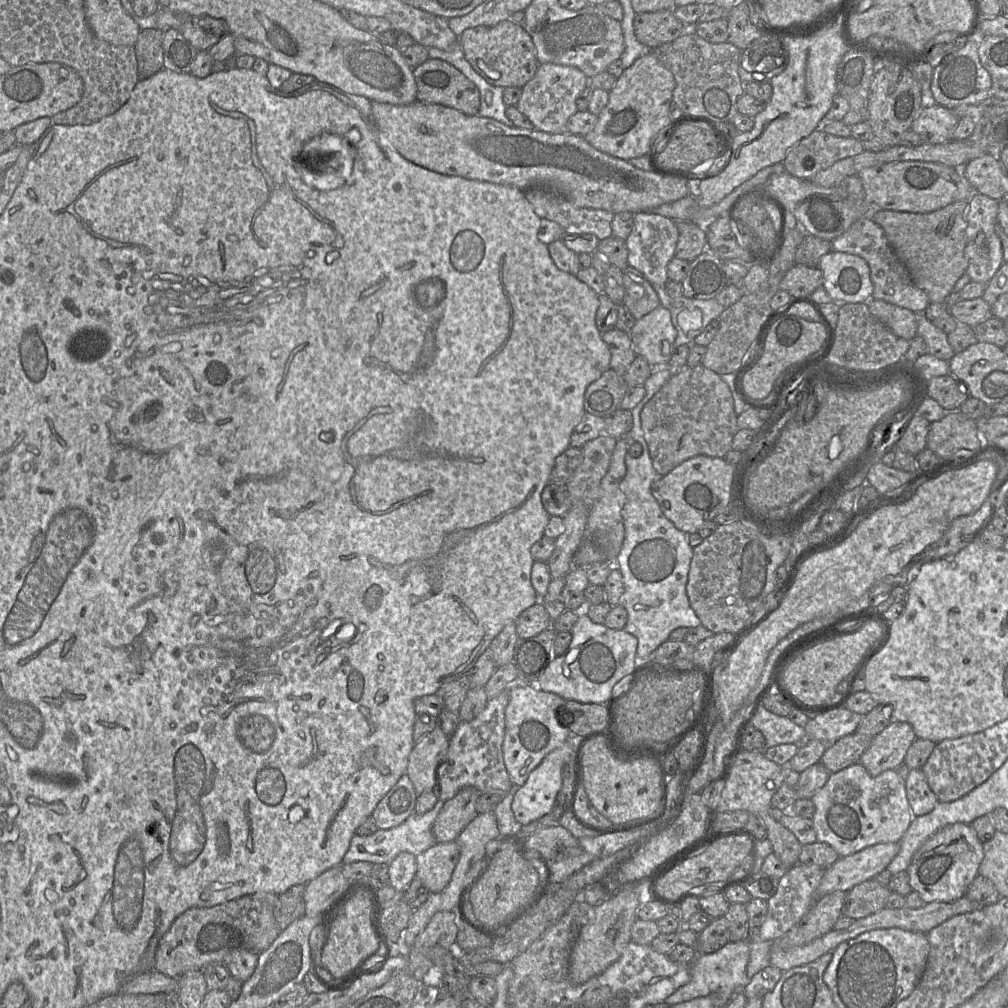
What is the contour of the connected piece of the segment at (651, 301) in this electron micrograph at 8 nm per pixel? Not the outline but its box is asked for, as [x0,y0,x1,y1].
[622,265,660,320]

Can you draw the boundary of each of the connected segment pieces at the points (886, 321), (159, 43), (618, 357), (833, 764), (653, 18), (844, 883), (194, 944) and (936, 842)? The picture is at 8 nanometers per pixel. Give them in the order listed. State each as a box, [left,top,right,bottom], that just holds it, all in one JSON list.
[[866,299,917,341],[134,28,164,79],[601,328,637,376],[820,732,872,773],[633,9,695,48],[817,843,900,900],[154,892,281,977],[907,824,983,903]]

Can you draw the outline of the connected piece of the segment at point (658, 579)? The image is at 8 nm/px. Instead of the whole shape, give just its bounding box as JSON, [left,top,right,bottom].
[613,365,702,663]

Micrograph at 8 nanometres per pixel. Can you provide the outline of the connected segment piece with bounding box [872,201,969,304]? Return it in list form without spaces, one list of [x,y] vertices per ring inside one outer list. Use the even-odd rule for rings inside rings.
[[[955,201],[942,209],[929,213],[880,210],[872,217],[872,220],[883,229],[896,256],[909,271],[913,283],[928,295],[931,303],[942,304],[953,291],[957,280],[966,272],[965,245],[968,202]]]

